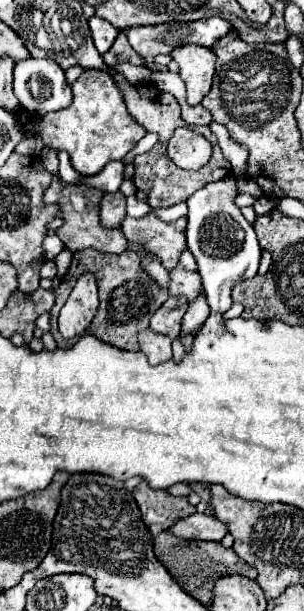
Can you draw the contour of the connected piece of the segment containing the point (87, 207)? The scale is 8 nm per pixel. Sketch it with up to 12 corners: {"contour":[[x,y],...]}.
{"contour":[[53,174],[43,202],[57,204],[69,250],[121,254],[127,240],[99,220],[103,192]]}

